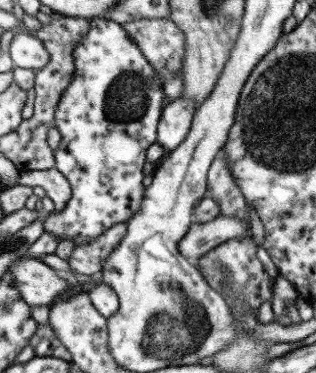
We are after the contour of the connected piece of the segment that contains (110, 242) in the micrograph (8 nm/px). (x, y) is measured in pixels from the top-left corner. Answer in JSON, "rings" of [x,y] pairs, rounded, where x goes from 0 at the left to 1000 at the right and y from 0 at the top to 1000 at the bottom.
{"rings":[[[367,598],[288,651],[237,657],[225,692],[212,700],[228,724],[237,732],[313,740],[332,708],[329,700],[358,678],[370,654],[383,651],[402,617],[396,601]]]}

